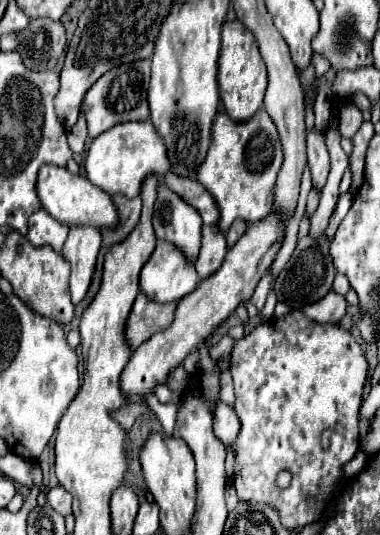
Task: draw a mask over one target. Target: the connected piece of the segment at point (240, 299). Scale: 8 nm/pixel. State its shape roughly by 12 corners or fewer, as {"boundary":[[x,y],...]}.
{"boundary":[[270,212],[218,272],[178,302],[170,328],[134,350],[126,394],[166,382],[270,270],[284,218]]}

